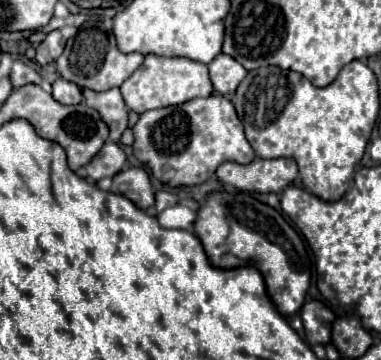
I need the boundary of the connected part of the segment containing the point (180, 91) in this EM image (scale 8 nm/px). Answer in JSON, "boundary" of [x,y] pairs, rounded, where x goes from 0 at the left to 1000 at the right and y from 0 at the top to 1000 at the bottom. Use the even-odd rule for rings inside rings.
{"boundary":[[[388,150],[378,161],[378,178],[315,239],[315,256],[341,306],[378,317],[388,306],[483,289],[504,272],[556,267],[556,228],[541,178],[504,172],[493,161],[430,161],[430,156]]]}

